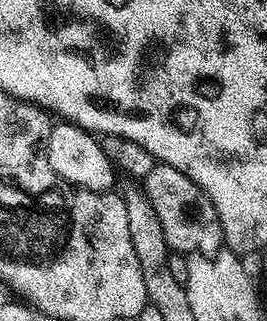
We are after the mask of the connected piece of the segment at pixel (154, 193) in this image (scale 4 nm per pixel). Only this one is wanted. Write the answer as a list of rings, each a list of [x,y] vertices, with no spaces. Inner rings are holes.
[[[156,164],[142,179],[142,195],[154,209],[158,223],[162,223],[162,235],[166,235],[166,243],[173,253],[195,255],[197,257],[214,257],[221,252],[224,245],[222,223],[218,219],[218,211],[214,211],[214,203],[208,196],[182,171],[169,165]]]

